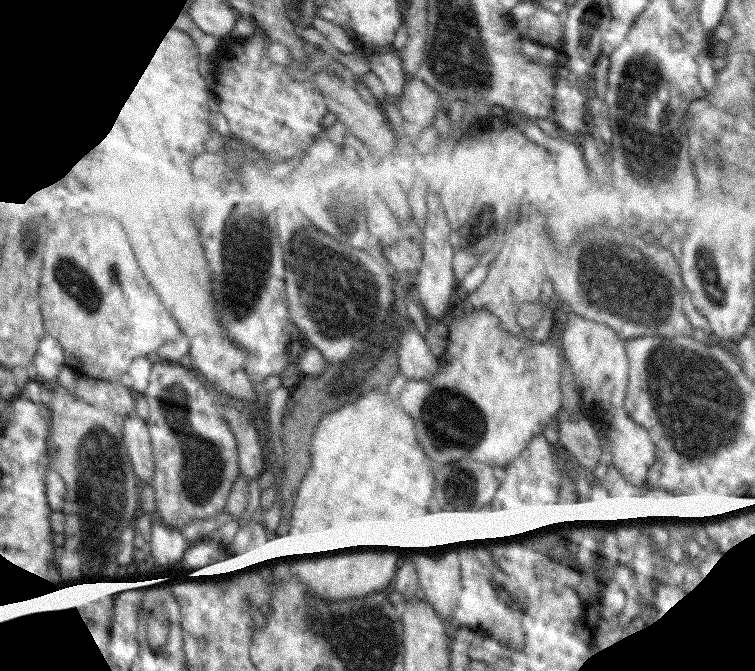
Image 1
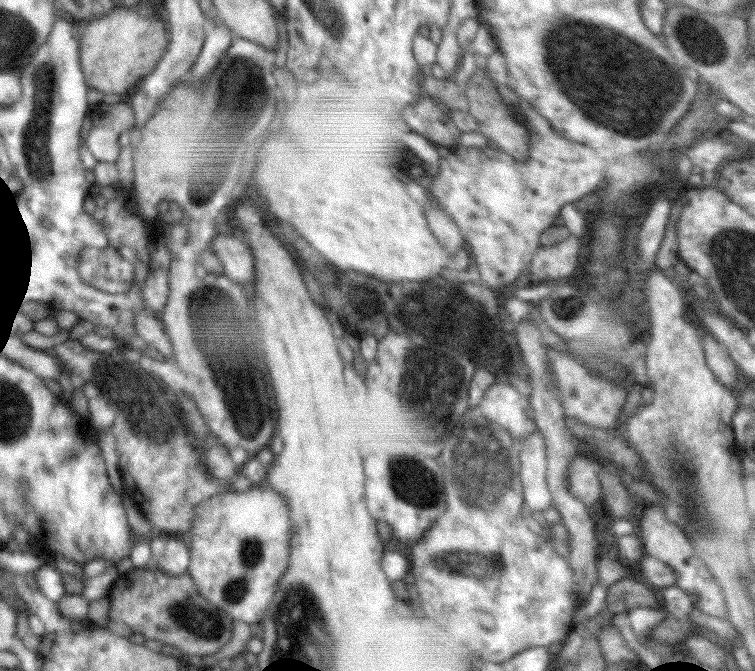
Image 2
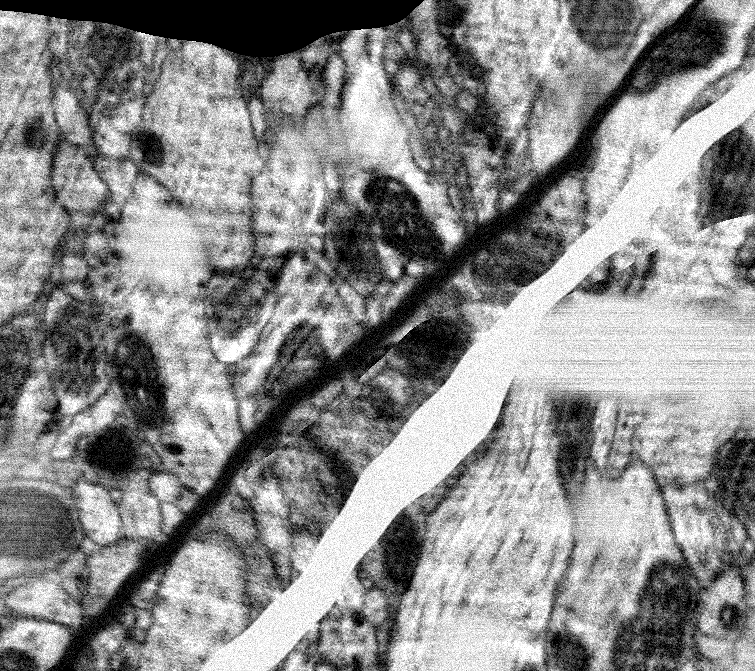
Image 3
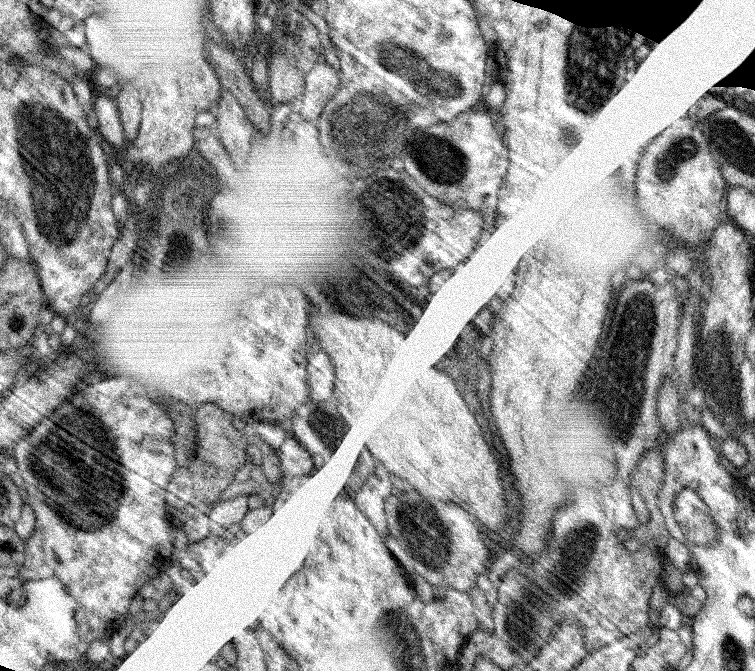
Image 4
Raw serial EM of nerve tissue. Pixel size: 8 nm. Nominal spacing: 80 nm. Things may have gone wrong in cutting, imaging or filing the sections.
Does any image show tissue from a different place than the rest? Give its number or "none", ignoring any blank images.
3

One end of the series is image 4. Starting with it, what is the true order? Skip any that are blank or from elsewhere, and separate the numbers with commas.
4, 2, 1

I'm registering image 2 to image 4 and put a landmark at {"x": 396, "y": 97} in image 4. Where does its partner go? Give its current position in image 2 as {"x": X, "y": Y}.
{"x": 474, "y": 526}

